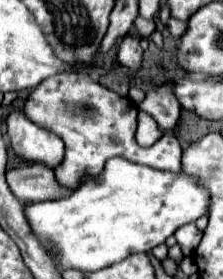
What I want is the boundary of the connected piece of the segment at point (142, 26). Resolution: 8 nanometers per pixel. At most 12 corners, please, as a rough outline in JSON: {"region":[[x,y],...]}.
{"region":[[138,16],[135,29],[145,39],[156,30],[153,20]]}

